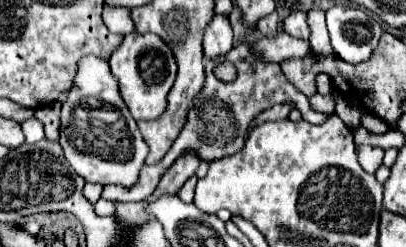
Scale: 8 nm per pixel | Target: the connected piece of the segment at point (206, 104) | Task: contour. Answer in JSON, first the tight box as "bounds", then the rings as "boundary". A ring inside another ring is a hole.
{"bounds":[101,44,331,202],"boundary":[[[239,44],[235,48],[231,48],[225,56],[219,56],[221,60],[207,60],[205,62],[205,88],[201,90],[201,96],[197,96],[197,104],[193,106],[193,110],[189,112],[189,120],[185,124],[185,128],[181,130],[181,134],[177,136],[175,144],[171,146],[171,150],[165,154],[165,158],[161,160],[161,164],[155,166],[145,166],[141,170],[141,180],[131,186],[125,188],[121,184],[107,184],[103,186],[101,198],[105,200],[113,200],[113,202],[141,202],[145,200],[155,188],[157,188],[157,180],[161,176],[161,172],[165,172],[165,168],[169,168],[169,164],[173,164],[175,158],[179,158],[179,154],[183,154],[185,150],[193,150],[201,160],[219,160],[225,156],[233,156],[235,152],[239,152],[245,142],[245,130],[249,126],[249,122],[261,112],[267,110],[273,104],[281,104],[281,102],[295,102],[297,110],[301,112],[303,120],[311,122],[311,124],[323,124],[327,118],[331,118],[331,114],[323,114],[311,108],[309,100],[297,92],[289,80],[285,80],[279,64],[263,64],[263,62],[255,62],[255,66],[251,68],[249,64],[253,64],[253,58],[249,56],[249,46],[247,44]],[[229,62],[235,66],[237,70],[237,78],[233,82],[223,82],[219,78],[215,78],[215,66]]]}

